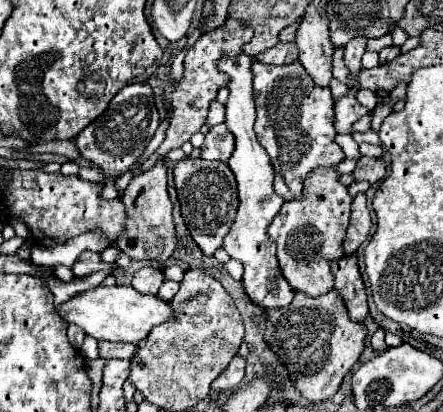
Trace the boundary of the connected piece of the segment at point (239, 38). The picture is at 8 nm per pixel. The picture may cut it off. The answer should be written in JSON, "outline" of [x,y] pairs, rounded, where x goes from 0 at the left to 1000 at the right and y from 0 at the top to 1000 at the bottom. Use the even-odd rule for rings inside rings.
{"outline":[[[519,44],[492,73],[479,73],[479,78],[447,92],[447,102],[424,121],[424,131],[415,141],[415,184],[411,184],[406,204],[402,209],[384,209],[384,204],[370,209],[370,252],[375,252],[375,262],[388,262],[388,291],[384,291],[384,311],[375,316],[375,340],[361,350],[361,359],[336,381],[321,408],[302,417],[302,427],[339,413],[352,396],[357,379],[379,374],[388,359],[406,359],[415,345],[424,345],[433,335],[438,320],[451,316],[451,306],[465,291],[474,248],[488,243],[492,214],[510,209],[510,194],[515,194],[506,180],[497,180],[488,170],[492,141],[501,131],[524,131],[524,136],[542,131],[546,112],[555,102],[564,102],[564,92],[569,92],[569,68],[551,53],[533,53]]]}

